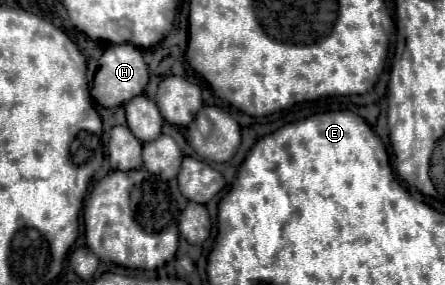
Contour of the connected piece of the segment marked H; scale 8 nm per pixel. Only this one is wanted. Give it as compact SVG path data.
M109 45L104 49L98 60L98 69L95 77L89 83L89 91L95 103L103 107L119 107L131 101L137 95L143 95L145 85L149 81L147 65L143 61L141 51L135 45Z

